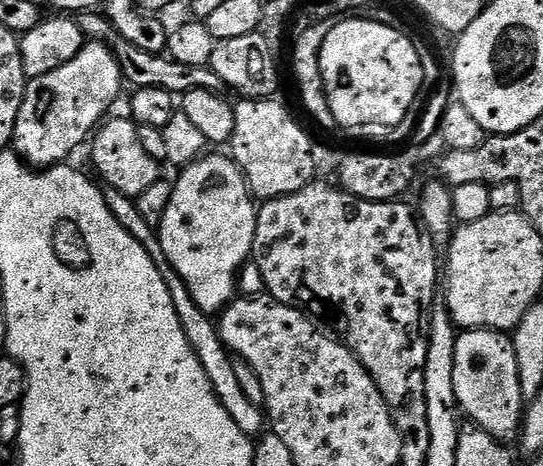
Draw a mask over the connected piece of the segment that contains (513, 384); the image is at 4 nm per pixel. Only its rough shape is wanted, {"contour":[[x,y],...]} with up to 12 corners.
{"contour":[[508,332],[455,343],[460,412],[518,440],[527,398]]}

